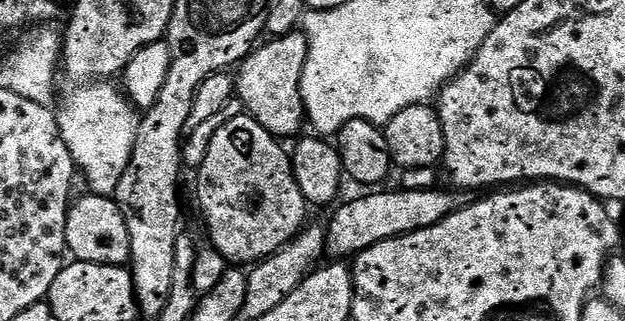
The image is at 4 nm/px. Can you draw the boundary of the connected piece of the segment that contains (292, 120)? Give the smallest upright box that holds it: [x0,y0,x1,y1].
[235,30,309,141]

